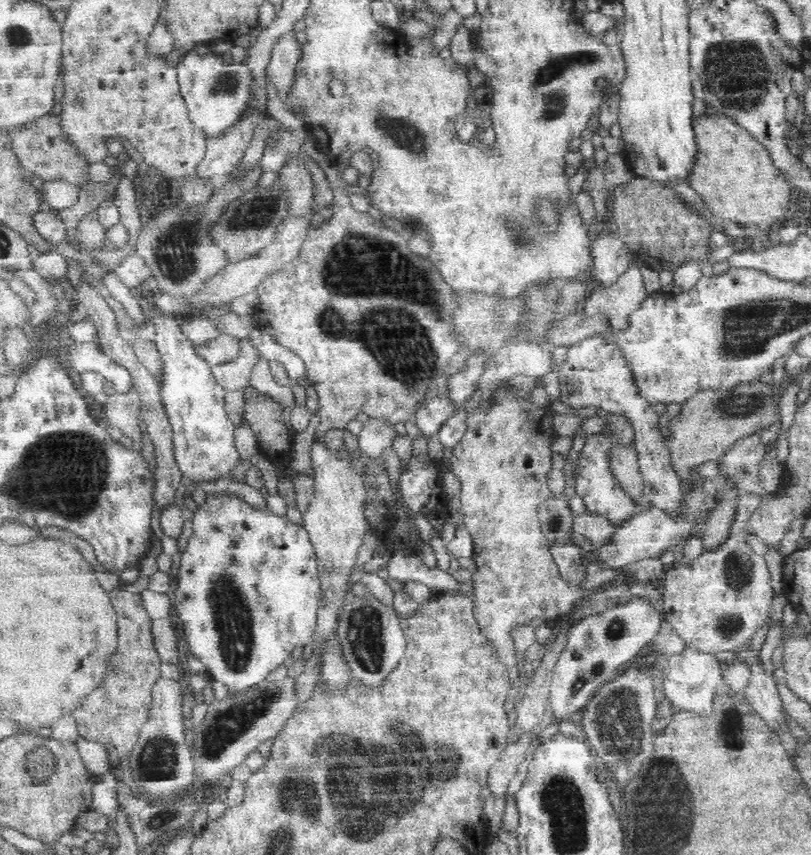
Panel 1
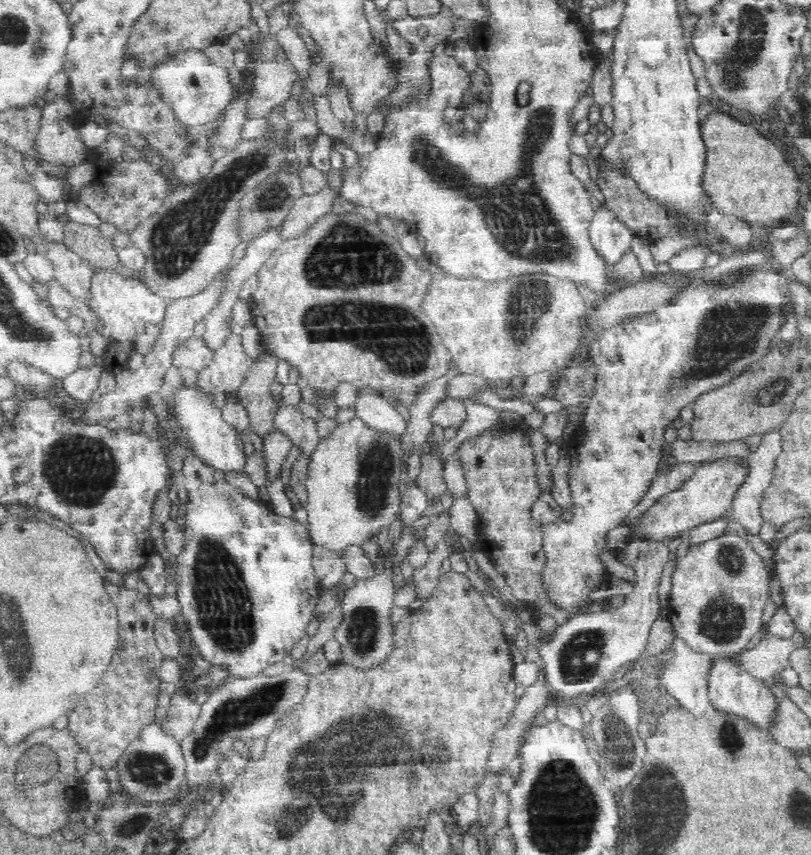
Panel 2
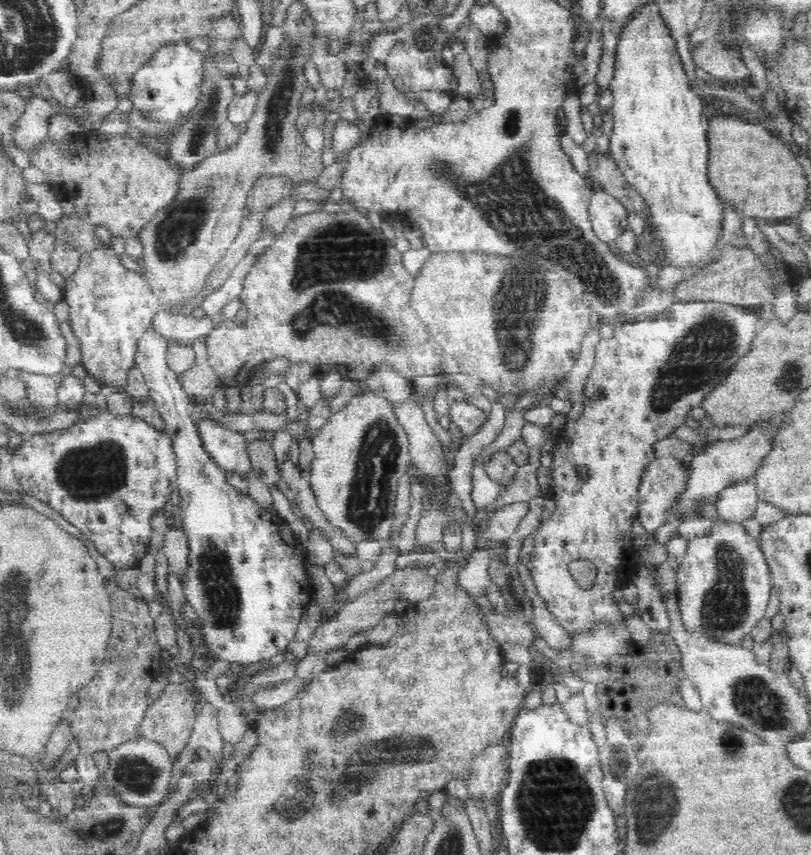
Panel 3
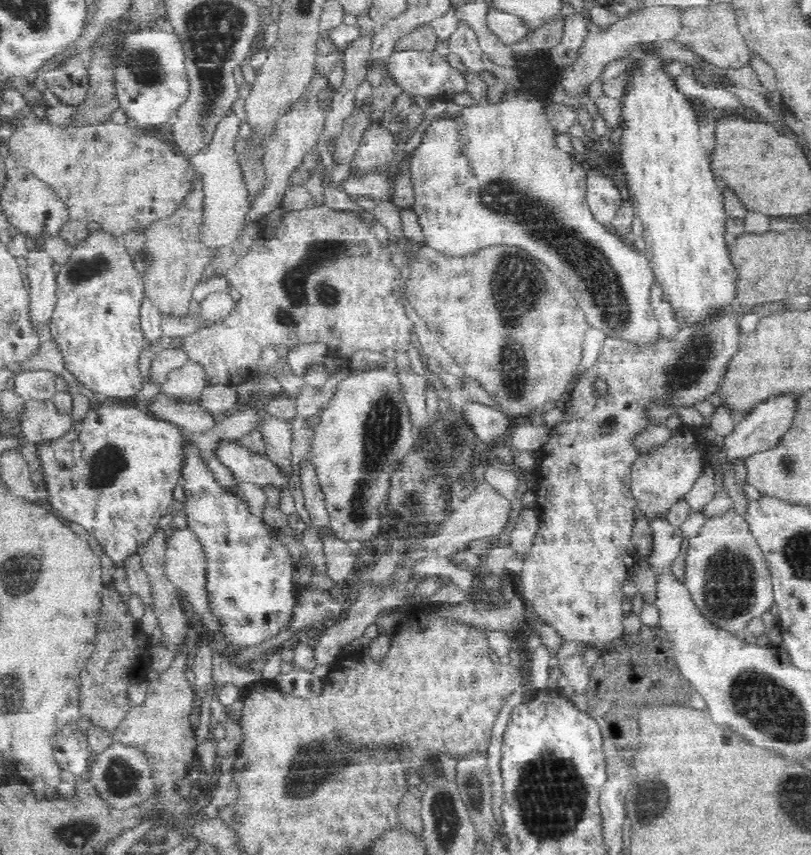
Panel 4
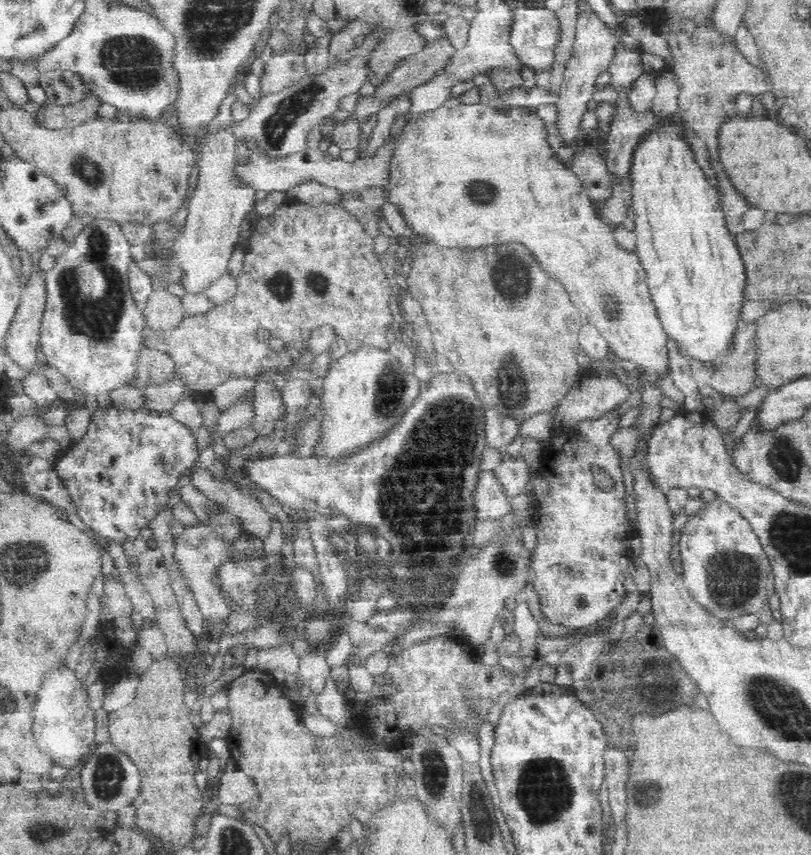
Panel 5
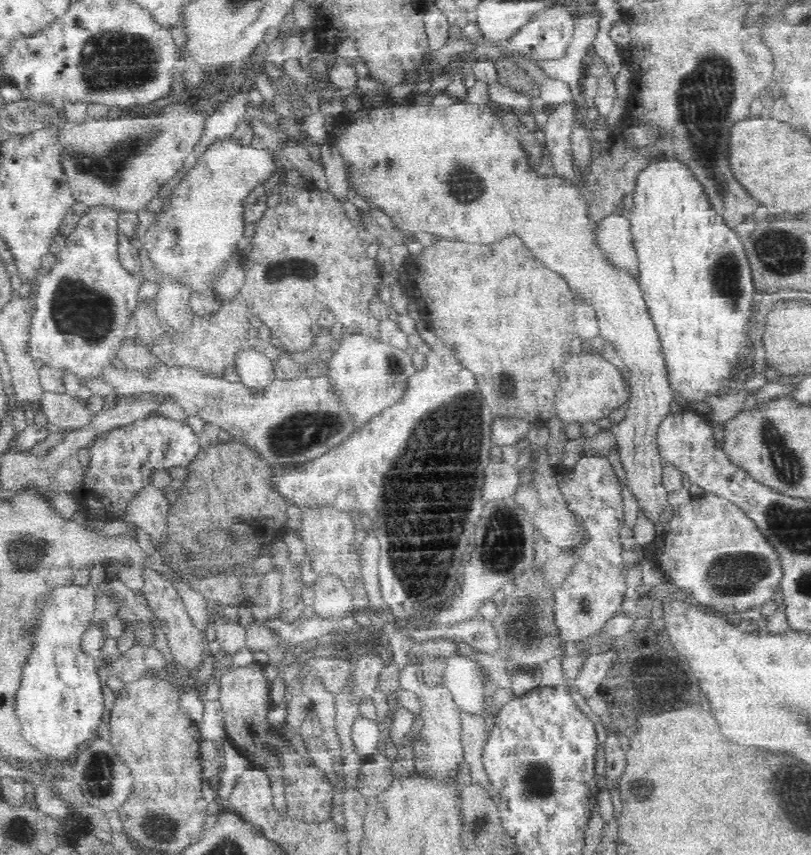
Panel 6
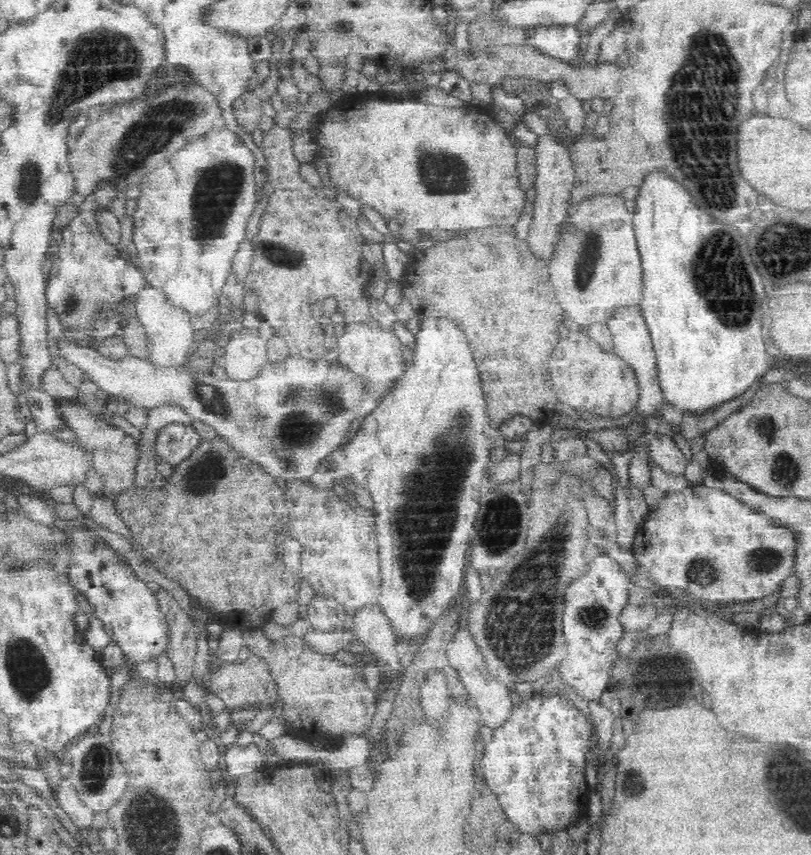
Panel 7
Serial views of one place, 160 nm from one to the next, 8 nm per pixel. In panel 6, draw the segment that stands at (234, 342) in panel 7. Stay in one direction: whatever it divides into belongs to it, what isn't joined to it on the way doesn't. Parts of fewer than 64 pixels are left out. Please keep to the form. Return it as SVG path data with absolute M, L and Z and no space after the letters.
M256 348L240 350L234 358L239 381L252 391L261 391L275 376L273 362Z

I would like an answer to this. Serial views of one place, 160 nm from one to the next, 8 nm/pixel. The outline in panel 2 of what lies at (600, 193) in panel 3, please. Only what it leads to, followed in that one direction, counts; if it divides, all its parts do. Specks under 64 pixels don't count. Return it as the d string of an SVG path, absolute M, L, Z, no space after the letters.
M601 205L594 211L589 225L589 237L608 266L617 263L622 254L631 248L633 235L633 231L610 207Z

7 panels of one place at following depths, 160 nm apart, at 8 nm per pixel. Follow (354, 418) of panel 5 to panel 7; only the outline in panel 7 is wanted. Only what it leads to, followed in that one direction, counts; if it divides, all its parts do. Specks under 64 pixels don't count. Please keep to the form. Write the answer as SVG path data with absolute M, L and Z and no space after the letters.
M374 320L345 323L344 334L338 338L338 352L340 362L352 368L352 371L366 376L372 393L380 395L380 398L388 392L398 376L404 374L407 367L403 359L402 342L396 337L395 331L382 329L382 325Z

